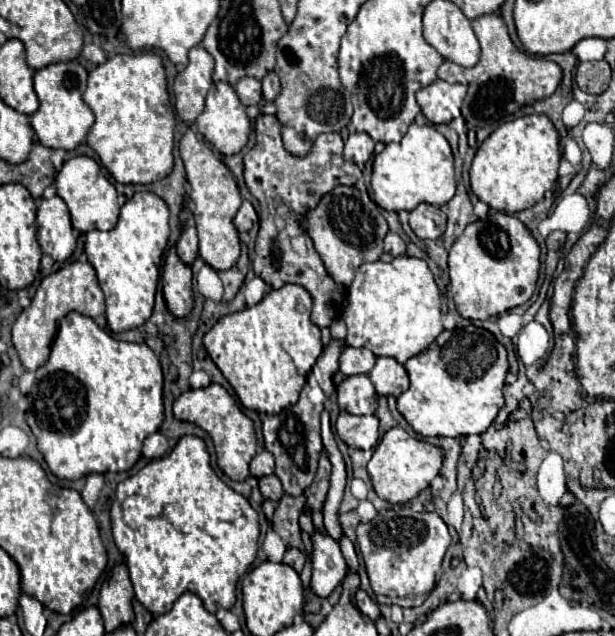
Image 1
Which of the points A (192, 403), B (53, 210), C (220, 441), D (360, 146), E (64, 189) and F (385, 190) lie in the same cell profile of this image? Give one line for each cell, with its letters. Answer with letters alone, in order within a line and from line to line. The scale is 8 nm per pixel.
A C
B
D
E
F

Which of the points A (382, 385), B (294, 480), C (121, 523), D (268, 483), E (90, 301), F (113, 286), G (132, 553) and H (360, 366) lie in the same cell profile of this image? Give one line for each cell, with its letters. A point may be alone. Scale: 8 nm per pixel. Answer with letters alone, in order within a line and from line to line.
A
B
C G
D
E
F
H

